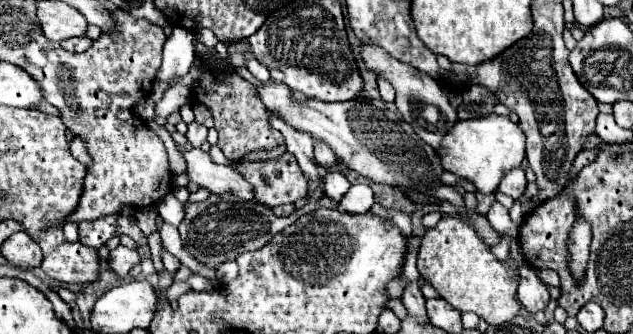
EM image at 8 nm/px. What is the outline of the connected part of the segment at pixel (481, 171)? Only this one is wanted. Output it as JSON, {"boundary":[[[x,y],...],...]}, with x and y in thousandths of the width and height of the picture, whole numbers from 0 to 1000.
{"boundary":[[[774,341],[752,359],[720,365],[714,389],[708,389],[708,401],[698,413],[698,437],[689,461],[692,473],[698,473],[701,509],[749,551],[752,575],[780,581],[793,527],[825,491],[828,455],[831,455],[828,431],[831,431],[828,401],[818,371],[812,371],[799,347]]]}

